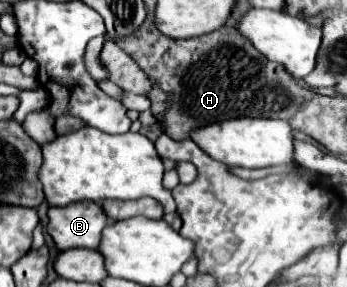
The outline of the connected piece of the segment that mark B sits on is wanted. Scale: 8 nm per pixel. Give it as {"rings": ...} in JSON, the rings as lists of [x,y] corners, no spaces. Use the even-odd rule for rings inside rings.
{"rings":[[[75,202],[63,208],[49,208],[47,232],[55,240],[57,250],[99,248],[101,232],[107,224],[101,204]]]}

